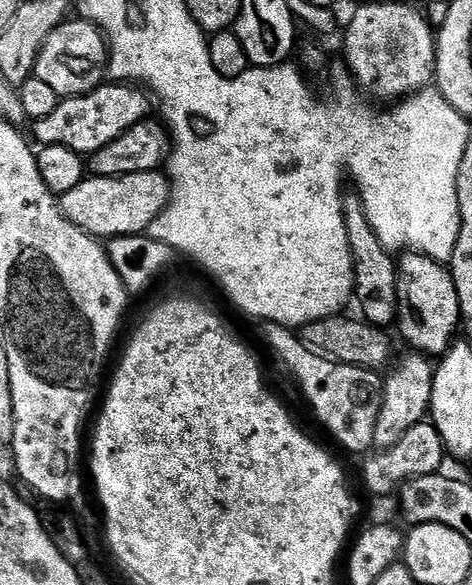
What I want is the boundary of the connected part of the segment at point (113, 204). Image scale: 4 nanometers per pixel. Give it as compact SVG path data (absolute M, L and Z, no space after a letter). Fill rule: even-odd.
M164 171L127 174L126 176L86 175L72 190L59 197L61 213L89 236L108 242L117 236L140 236L148 233L151 222L169 205L171 185Z

